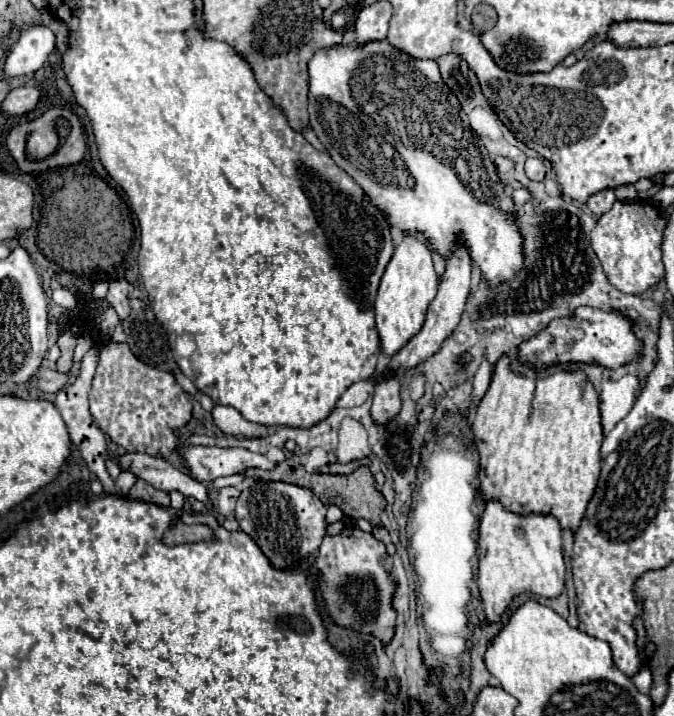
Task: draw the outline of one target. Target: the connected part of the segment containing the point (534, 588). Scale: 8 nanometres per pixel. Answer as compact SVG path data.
M490 499L480 517L478 539L478 589L488 621L498 621L512 597L518 593L534 593L542 597L558 597L564 591L564 551L562 527L550 513L512 513L500 501Z

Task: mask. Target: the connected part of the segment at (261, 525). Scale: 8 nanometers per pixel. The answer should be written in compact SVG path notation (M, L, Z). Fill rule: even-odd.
M254 481L252 487L248 487L246 491L240 493L240 499L236 503L236 519L242 527L242 531L248 533L258 543L258 547L262 547L262 553L272 561L272 565L276 569L288 569L288 567L292 567L292 563L296 563L302 557L310 557L320 547L320 543L326 535L324 515L326 515L326 507L322 505L322 501L310 489L290 485L290 483ZM254 487L260 487L262 493L256 495Z

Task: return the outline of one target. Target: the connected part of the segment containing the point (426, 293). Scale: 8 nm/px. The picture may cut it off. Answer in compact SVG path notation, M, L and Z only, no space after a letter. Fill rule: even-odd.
M406 233L402 243L394 249L394 255L382 275L380 289L376 295L376 327L380 333L380 345L386 355L398 353L400 347L416 335L424 323L426 309L438 291L438 275L432 265L432 253L424 241Z

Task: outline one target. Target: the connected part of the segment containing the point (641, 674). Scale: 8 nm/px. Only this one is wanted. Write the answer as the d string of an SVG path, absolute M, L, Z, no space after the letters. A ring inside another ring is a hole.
M647 666L642 667L639 672L632 677L634 685L641 693L649 695L652 684L652 675Z

